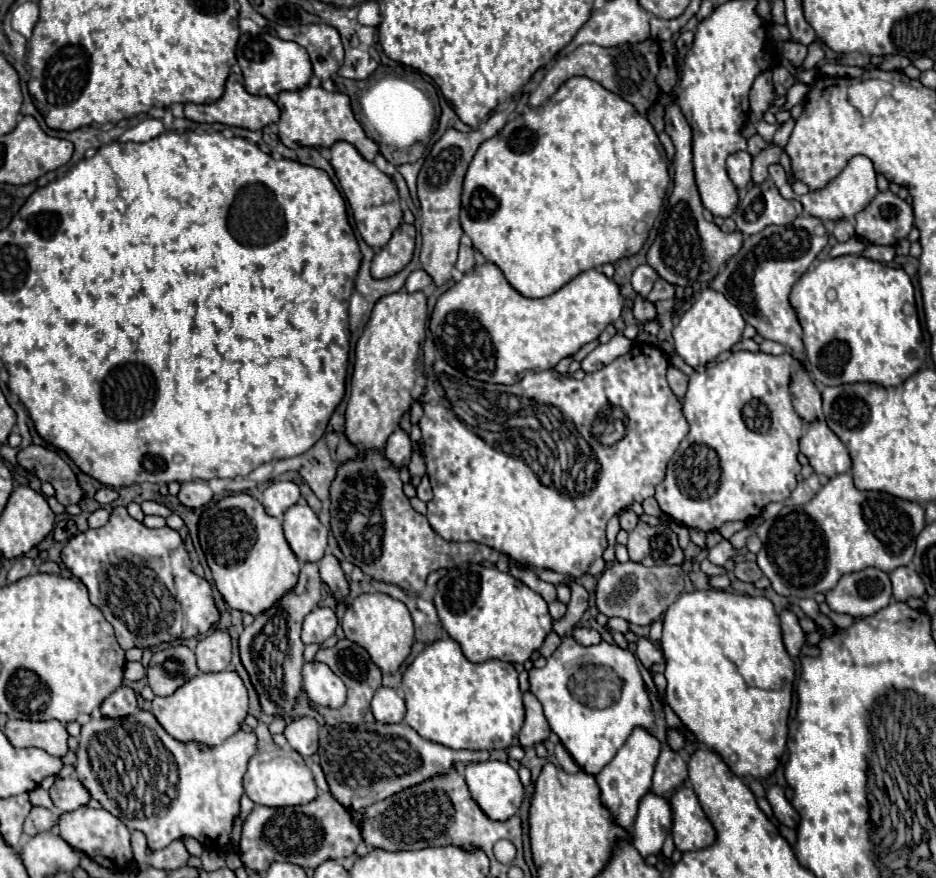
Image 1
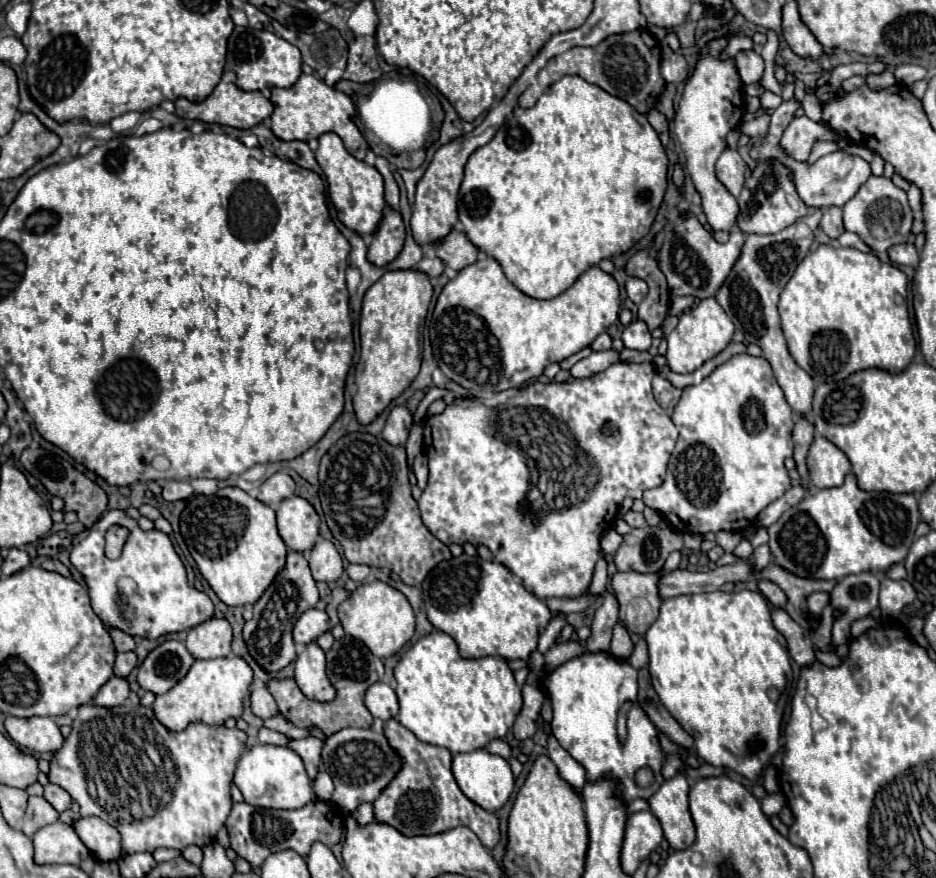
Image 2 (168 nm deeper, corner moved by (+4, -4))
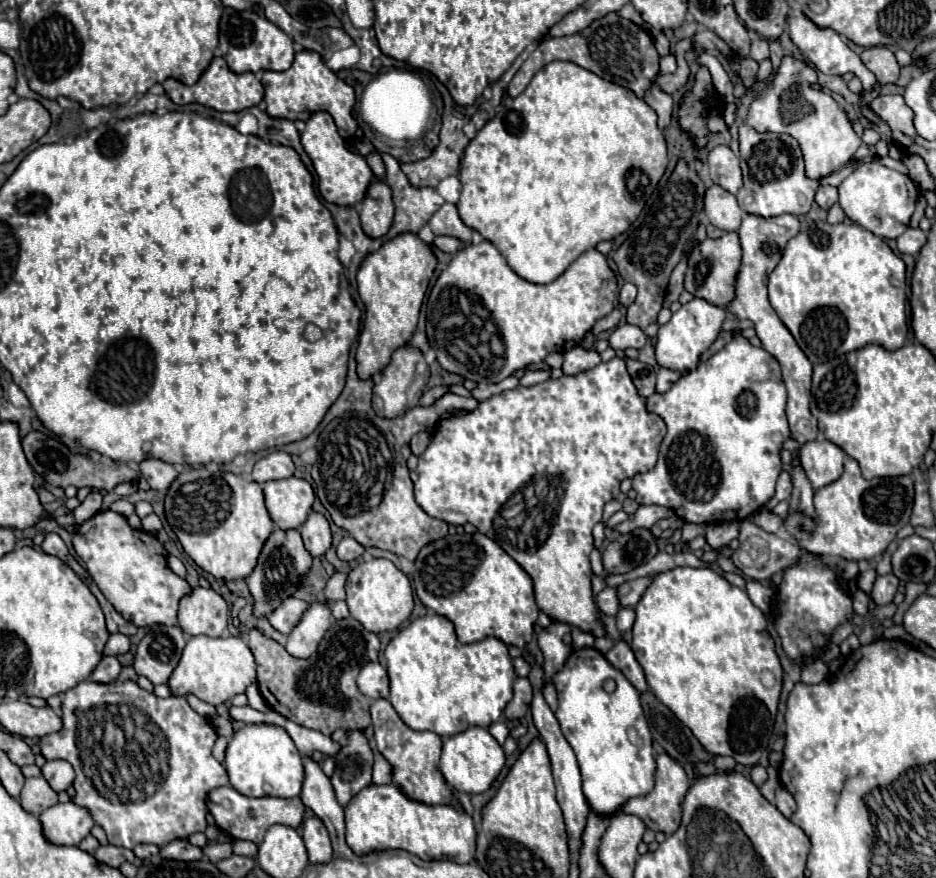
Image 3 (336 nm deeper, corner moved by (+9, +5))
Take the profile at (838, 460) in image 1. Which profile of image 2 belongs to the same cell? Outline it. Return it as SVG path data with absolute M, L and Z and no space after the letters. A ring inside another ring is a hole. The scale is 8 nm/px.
M824 437L814 439L806 463L812 483L818 489L840 487L844 483L844 477L852 471L848 457L834 443L828 443L828 439Z

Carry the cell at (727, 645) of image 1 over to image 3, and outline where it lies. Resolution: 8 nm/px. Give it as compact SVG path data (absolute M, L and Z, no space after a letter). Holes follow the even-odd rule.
M675 568L653 578L635 606L635 614L631 648L655 696L697 736L709 754L731 756L745 766L757 764L773 732L783 668L775 652L775 640L767 628L767 618L751 604L747 592L731 586L709 568ZM763 672L775 676L771 688L761 682Z

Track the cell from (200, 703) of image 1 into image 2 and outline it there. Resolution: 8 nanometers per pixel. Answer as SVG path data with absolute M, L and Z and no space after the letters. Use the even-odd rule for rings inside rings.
M238 655L218 659L196 659L186 677L180 683L176 683L176 687L156 697L156 717L172 731L182 731L192 721L222 725L228 717L242 715L242 697L248 695L252 675L254 673L250 665Z

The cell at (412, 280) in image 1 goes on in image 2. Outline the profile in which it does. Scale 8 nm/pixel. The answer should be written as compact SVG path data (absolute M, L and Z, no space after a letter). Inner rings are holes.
M424 257L418 265L416 265L416 269L418 271L424 271L424 273L428 273L430 277L438 277L442 271L444 271L444 261L442 259L438 259L438 257L434 257L434 259L428 259L428 257Z

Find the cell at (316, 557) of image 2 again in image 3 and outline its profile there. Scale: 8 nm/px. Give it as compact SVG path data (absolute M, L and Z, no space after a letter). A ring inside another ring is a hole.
M311 512L307 522L301 526L301 538L313 558L325 556L331 548L331 530L327 518L323 514Z

